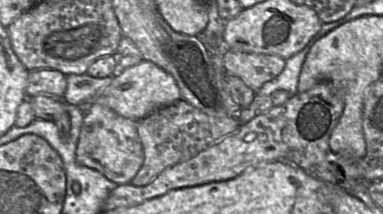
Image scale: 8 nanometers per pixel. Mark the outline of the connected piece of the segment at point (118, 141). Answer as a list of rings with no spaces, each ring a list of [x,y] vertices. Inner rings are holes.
[[[90,103],[76,148],[76,161],[100,172],[118,185],[129,184],[144,161],[137,123],[138,121],[122,117],[105,105]]]

